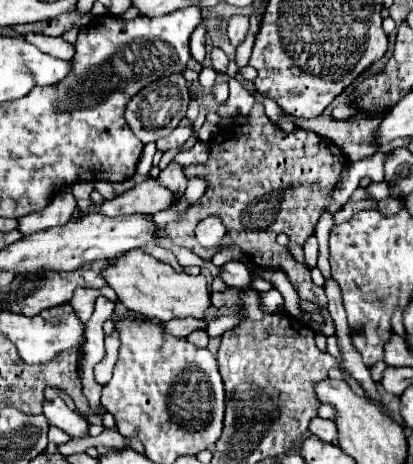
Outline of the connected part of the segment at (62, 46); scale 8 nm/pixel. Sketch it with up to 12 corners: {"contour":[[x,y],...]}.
{"contour":[[40,34],[24,36],[44,54],[60,60],[72,60],[74,44],[64,38]]}

